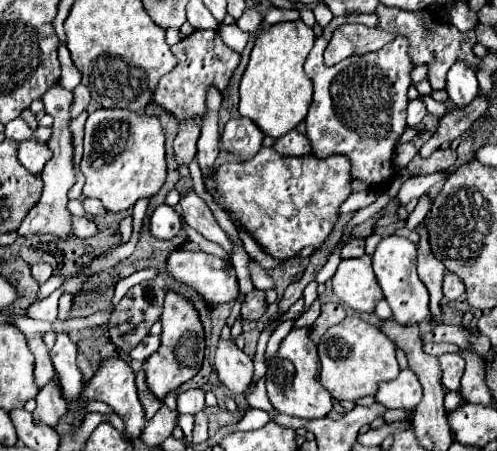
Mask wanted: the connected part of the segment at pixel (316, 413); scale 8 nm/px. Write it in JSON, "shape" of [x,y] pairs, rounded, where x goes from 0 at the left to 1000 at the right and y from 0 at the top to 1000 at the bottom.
{"shape":[[[588,729],[563,761],[563,774],[539,805],[535,823],[539,885],[555,916],[628,933],[628,929],[648,929],[668,911],[668,876],[660,863],[648,858],[640,840],[644,827],[640,814],[644,814],[640,783],[636,765],[624,756],[624,729]]]}

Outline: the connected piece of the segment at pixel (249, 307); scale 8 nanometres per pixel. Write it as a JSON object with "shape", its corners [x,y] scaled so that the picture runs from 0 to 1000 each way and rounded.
{"shape":[[[507,645],[495,654],[495,667],[487,676],[487,703],[499,712],[519,712],[535,690],[535,667],[531,667],[531,645]]]}

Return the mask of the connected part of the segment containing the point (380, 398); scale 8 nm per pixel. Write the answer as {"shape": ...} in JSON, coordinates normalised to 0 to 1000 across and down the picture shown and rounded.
{"shape":[[[813,818],[793,845],[765,849],[765,863],[757,871],[757,889],[777,898],[781,907],[833,907],[853,867],[845,858],[845,845],[833,823]]]}

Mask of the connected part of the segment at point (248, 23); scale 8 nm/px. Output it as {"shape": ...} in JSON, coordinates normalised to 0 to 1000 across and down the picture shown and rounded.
{"shape":[[[495,20],[495,24],[491,24],[491,33],[475,47],[475,55],[479,55],[487,69],[499,69],[499,73],[503,73],[503,69],[519,64],[523,47],[527,47],[523,29],[515,29],[511,20]]]}

